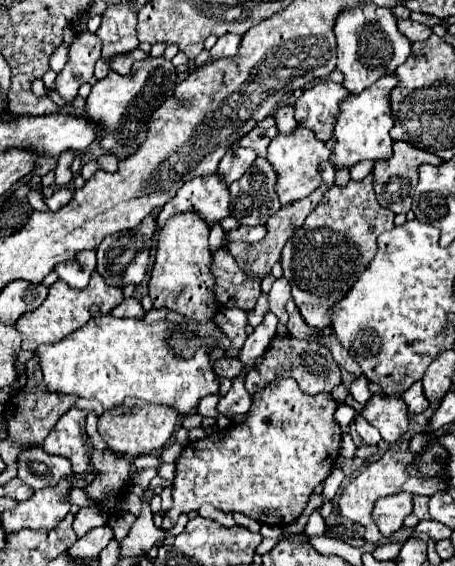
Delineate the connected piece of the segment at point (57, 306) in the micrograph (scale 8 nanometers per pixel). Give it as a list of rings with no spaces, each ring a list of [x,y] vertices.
[[[98,273],[92,275],[86,289],[72,289],[64,281],[56,281],[50,287],[50,293],[48,293],[46,301],[40,305],[40,309],[24,313],[18,319],[18,331],[22,333],[22,349],[34,353],[36,347],[42,343],[58,343],[60,339],[64,339],[66,335],[74,333],[76,329],[80,329],[88,323],[92,305],[100,305],[100,313],[110,313],[116,305],[122,303],[122,299],[124,299],[122,289],[106,285]]]

